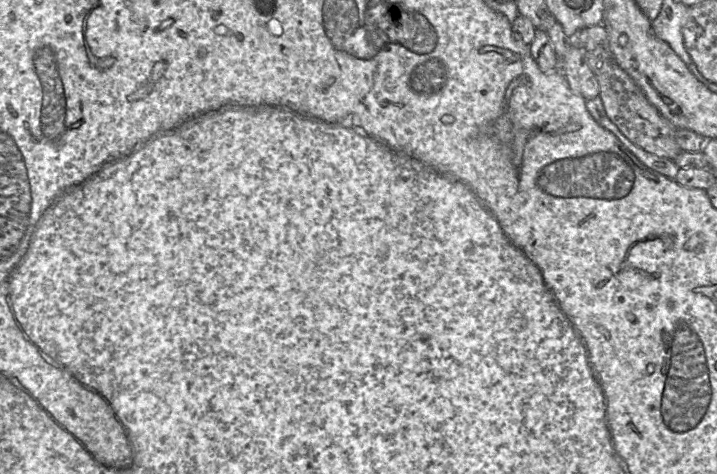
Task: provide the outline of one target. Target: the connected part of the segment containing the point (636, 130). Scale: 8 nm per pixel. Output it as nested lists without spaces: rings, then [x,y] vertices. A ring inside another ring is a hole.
[[[603,24],[583,28],[574,41],[598,80],[599,96],[608,118],[638,147],[659,157],[674,160],[682,152],[675,140],[677,128],[660,114],[633,79],[619,66],[611,51],[608,33]]]

